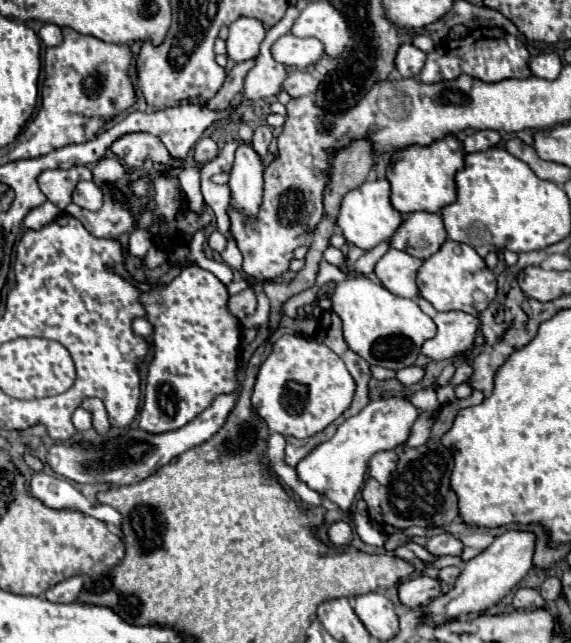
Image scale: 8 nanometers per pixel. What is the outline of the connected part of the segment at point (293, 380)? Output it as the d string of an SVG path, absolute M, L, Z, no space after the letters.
M283 334L275 340L273 352L259 368L251 400L269 430L283 436L305 438L325 430L349 408L353 388L353 376L333 350L299 334Z

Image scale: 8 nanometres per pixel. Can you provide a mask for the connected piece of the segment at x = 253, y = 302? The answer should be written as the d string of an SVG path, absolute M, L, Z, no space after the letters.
M247 288L235 296L229 296L229 310L239 320L243 320L245 316L251 316L255 312L255 308L257 308L257 298L255 298L253 288Z

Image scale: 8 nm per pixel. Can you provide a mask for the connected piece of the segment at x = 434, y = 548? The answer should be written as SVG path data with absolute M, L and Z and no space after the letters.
M439 534L439 536L429 538L425 548L427 548L433 556L445 556L445 554L453 554L453 556L457 556L457 554L463 550L463 544L461 544L455 536Z

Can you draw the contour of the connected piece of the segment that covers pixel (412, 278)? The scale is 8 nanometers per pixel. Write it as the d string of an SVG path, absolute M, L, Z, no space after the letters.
M387 250L387 254L375 264L375 274L381 284L395 296L415 298L419 294L417 270L423 262L401 250Z

